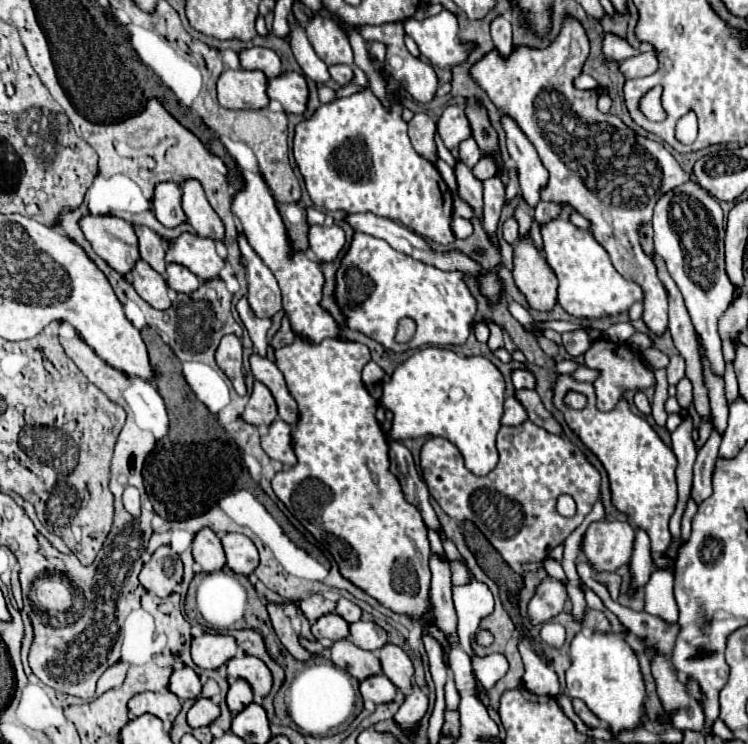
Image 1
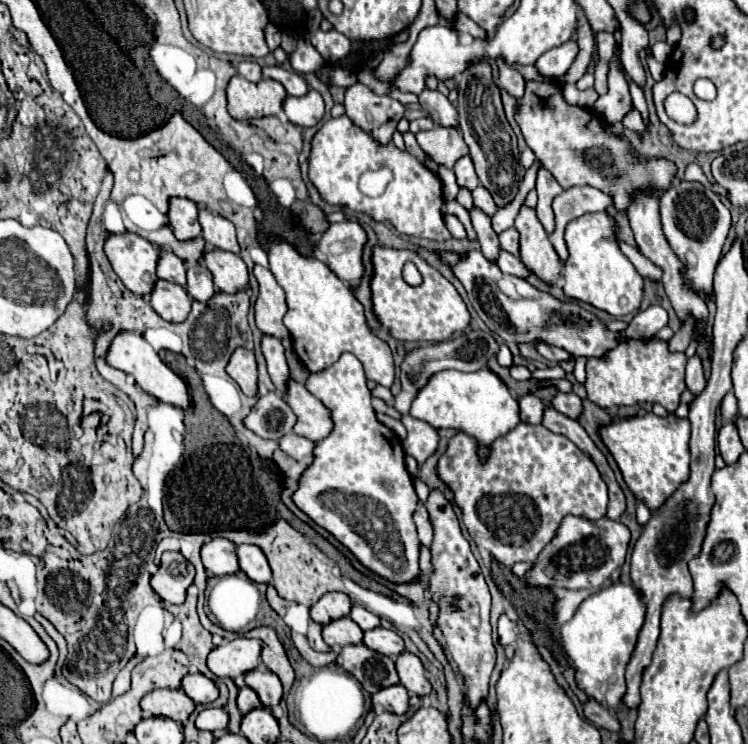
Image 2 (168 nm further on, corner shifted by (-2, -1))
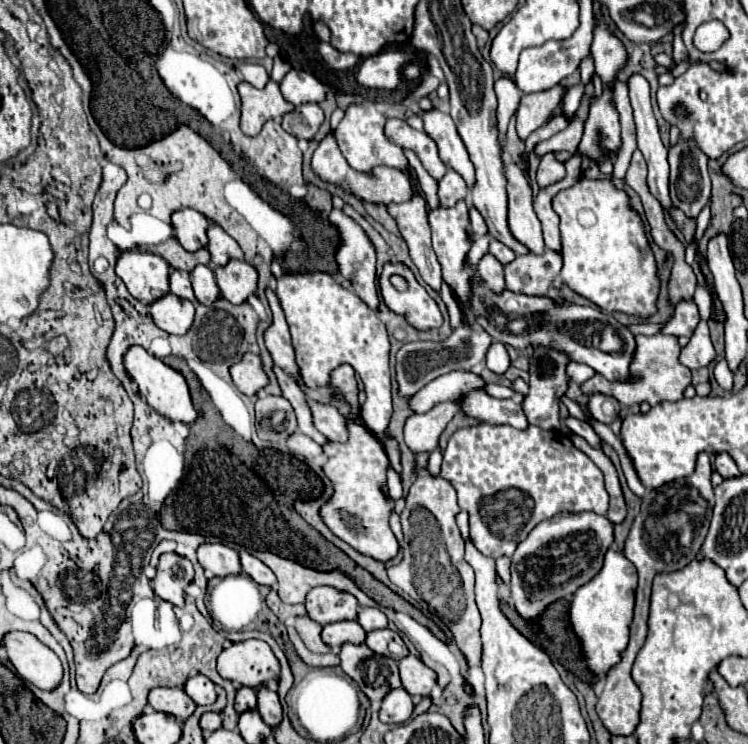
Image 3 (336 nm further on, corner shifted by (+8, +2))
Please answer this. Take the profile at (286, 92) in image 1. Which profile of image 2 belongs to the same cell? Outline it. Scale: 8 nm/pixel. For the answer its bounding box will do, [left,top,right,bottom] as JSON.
[284,89,324,127]

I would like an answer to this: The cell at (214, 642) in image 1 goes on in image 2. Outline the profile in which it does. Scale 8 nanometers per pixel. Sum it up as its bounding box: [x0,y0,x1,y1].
[208,637,264,677]

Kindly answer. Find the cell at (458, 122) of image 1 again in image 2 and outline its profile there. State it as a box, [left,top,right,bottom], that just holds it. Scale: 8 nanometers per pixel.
[414,127,468,169]

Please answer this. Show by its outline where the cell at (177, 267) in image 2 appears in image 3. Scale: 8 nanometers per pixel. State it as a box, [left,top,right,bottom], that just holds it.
[170,270,198,304]

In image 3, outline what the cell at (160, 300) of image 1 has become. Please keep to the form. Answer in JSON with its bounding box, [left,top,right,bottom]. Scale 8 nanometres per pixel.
[150,292,194,334]

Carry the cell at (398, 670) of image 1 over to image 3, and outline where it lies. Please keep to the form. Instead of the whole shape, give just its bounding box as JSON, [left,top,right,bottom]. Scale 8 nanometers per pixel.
[398,656,436,696]

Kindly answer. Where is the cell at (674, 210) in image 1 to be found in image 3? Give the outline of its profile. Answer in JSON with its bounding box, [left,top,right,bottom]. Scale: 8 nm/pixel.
[668,140,710,218]

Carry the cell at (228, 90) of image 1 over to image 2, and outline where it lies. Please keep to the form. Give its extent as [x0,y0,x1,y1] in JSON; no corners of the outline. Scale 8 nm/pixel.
[228,75,288,119]

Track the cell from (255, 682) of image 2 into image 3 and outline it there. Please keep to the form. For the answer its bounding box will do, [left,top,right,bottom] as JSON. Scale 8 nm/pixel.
[256,686,282,726]

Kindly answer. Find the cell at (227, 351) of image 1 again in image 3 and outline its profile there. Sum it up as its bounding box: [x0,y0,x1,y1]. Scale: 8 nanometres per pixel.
[230,354,268,396]

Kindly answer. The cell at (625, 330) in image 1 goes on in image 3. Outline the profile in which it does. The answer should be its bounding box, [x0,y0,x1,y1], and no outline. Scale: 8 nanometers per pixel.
[662,300,698,336]

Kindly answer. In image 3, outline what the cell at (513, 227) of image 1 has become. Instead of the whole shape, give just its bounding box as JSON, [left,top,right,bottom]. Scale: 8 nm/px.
[490,240,516,264]

